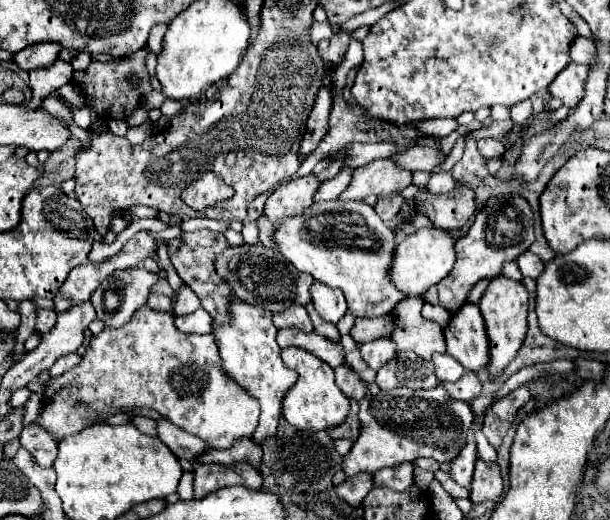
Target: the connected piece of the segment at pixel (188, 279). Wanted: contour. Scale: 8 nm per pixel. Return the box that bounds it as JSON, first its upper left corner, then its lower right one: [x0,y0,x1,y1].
[172,234,232,324]

